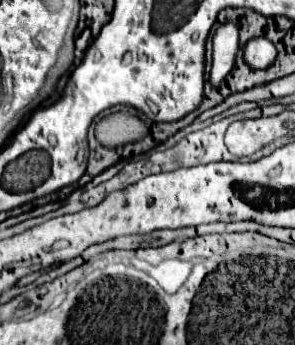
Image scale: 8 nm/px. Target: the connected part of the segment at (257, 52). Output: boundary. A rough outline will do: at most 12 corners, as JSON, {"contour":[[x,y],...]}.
{"contour":[[262,36],[243,47],[244,63],[250,69],[266,69],[277,50]]}

